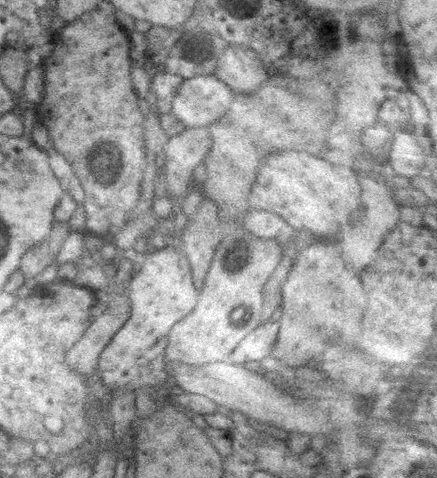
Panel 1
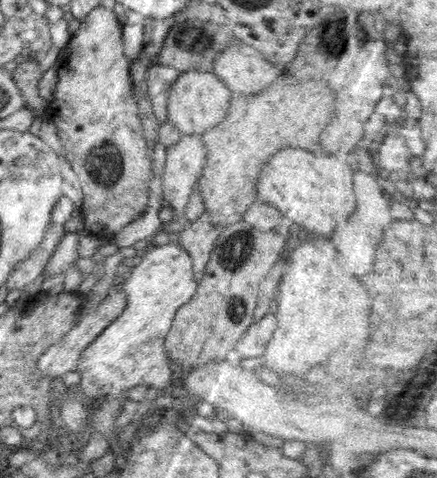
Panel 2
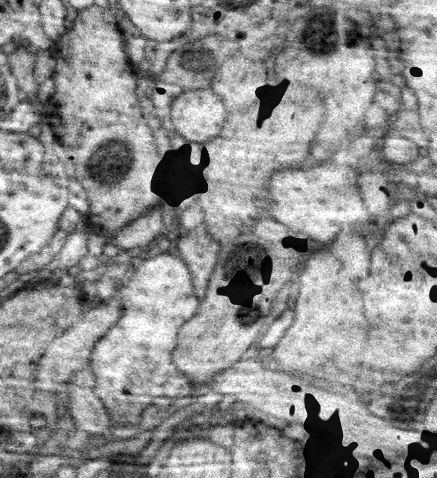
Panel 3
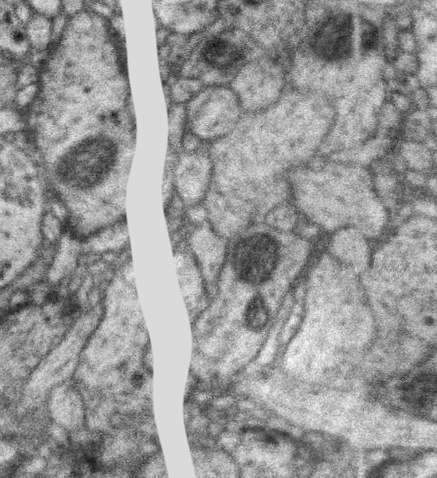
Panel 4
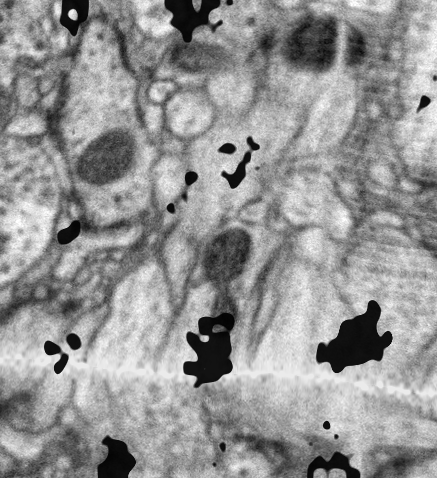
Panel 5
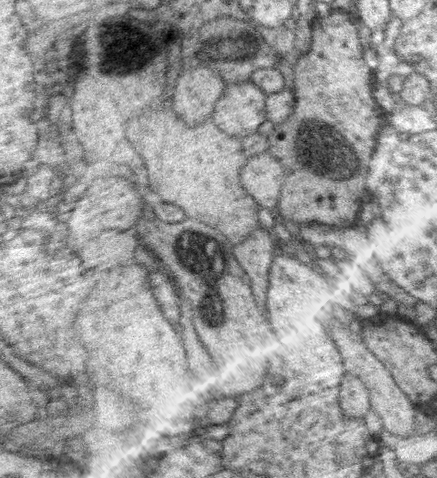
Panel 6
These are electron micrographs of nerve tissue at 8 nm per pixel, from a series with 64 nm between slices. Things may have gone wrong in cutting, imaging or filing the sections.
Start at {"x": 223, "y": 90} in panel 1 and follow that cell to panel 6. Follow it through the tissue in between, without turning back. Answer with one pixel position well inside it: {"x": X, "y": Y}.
{"x": 241, "y": 109}

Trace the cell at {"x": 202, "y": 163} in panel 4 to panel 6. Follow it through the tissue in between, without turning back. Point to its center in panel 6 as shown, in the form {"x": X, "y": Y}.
{"x": 261, "y": 177}

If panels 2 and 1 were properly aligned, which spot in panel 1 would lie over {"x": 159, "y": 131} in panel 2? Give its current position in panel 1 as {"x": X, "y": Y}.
{"x": 163, "y": 126}

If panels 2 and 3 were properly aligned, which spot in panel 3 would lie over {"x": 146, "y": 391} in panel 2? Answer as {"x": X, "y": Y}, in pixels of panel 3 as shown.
{"x": 166, "y": 401}

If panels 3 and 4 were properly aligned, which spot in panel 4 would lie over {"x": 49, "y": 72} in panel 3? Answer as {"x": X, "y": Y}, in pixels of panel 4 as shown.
{"x": 32, "y": 83}

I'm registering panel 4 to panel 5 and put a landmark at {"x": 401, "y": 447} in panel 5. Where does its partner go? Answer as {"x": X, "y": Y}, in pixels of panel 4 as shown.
{"x": 399, "y": 447}

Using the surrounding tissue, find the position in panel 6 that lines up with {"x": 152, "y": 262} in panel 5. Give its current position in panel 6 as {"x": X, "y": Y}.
{"x": 282, "y": 255}

